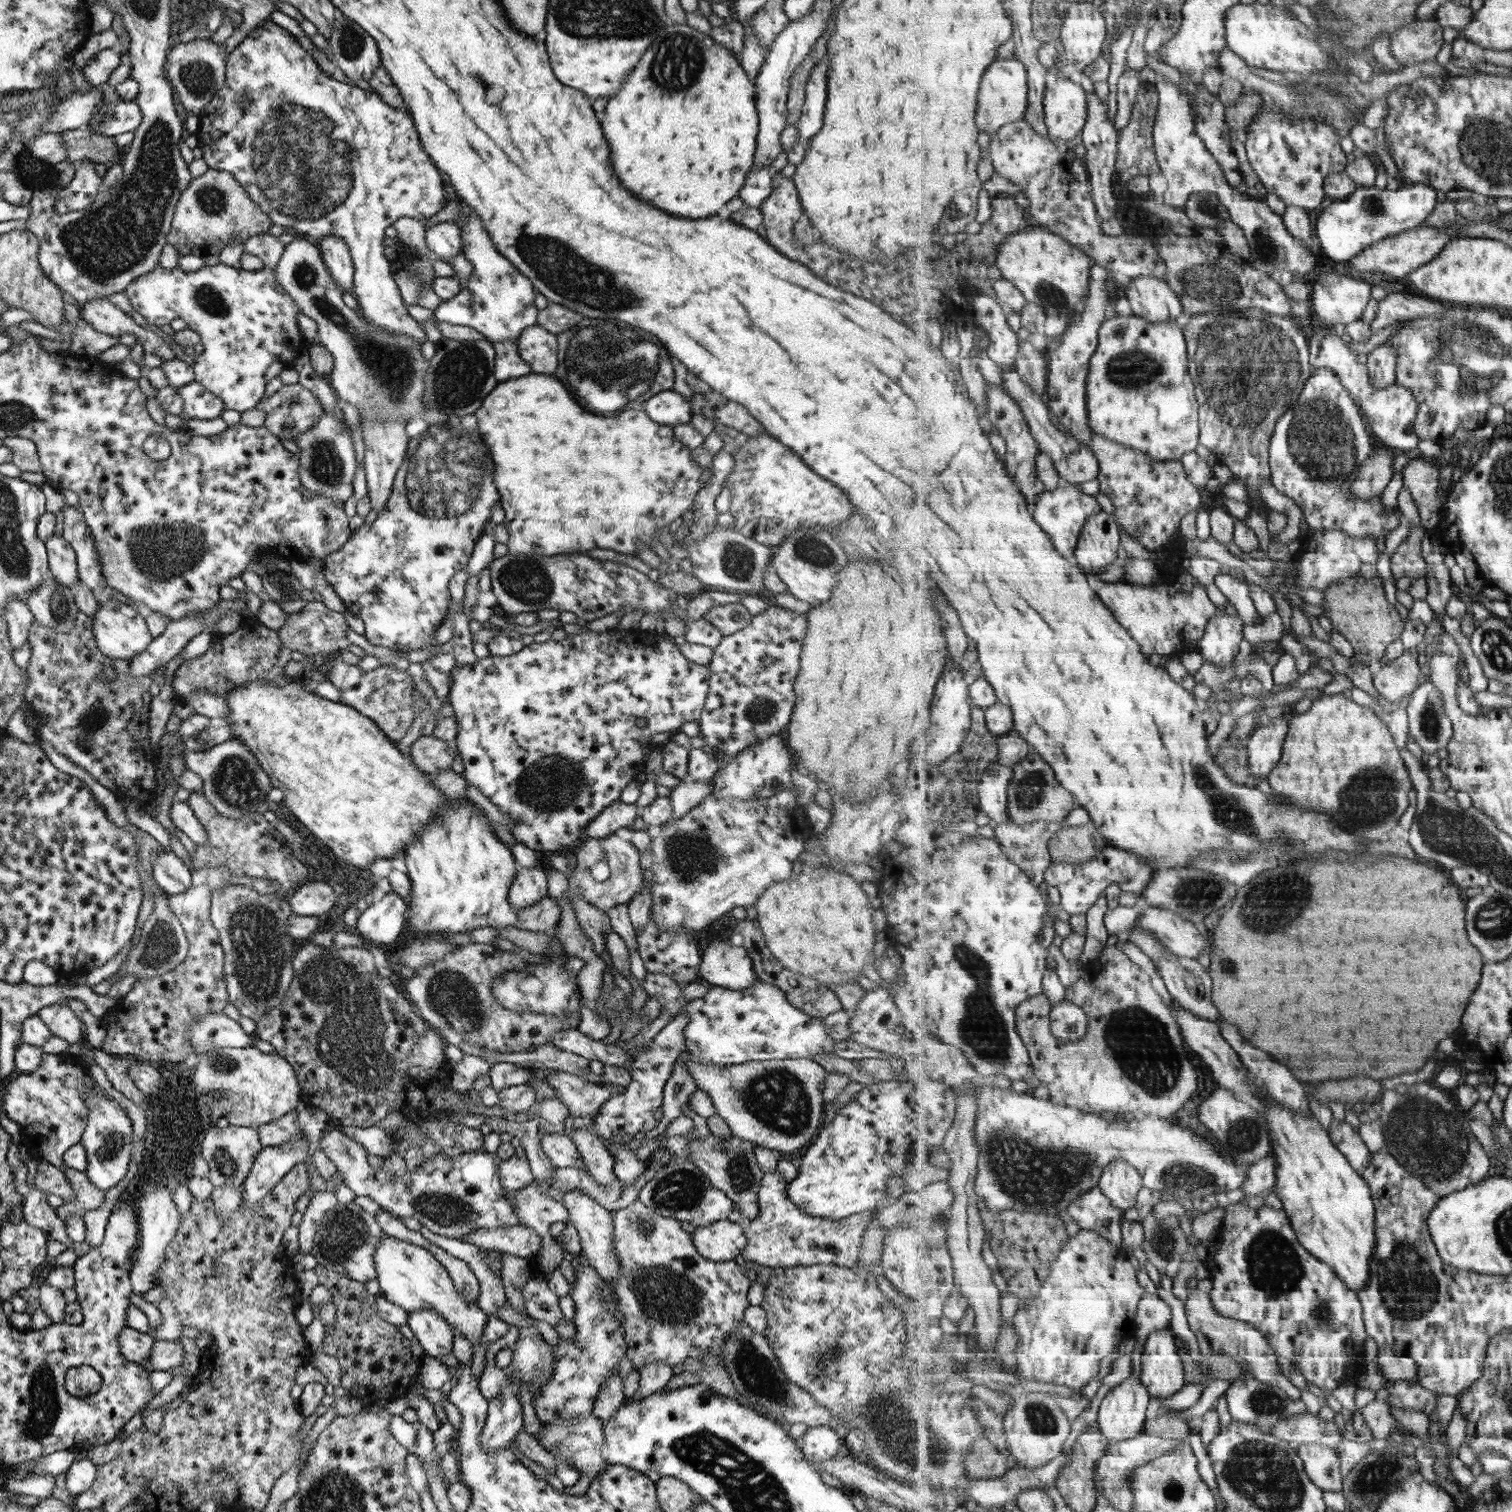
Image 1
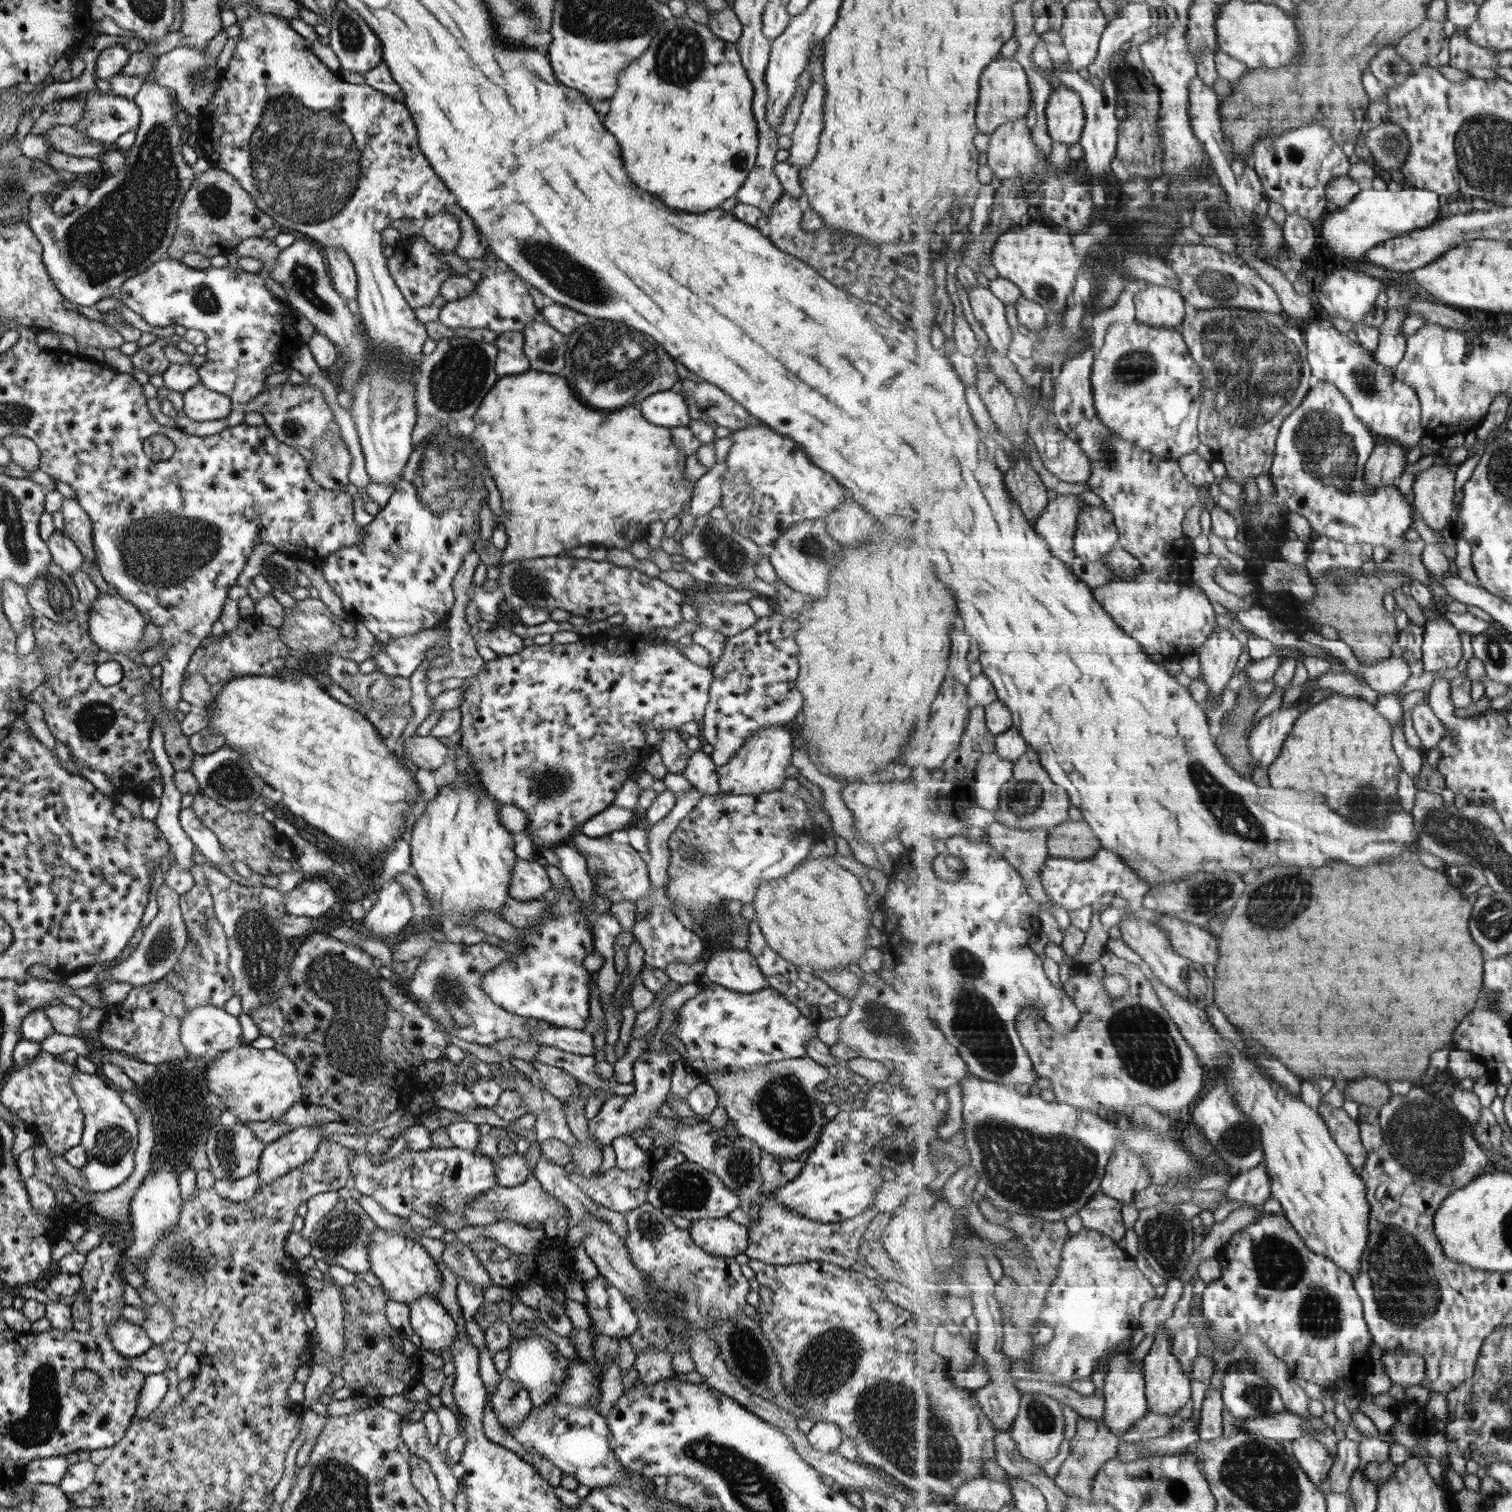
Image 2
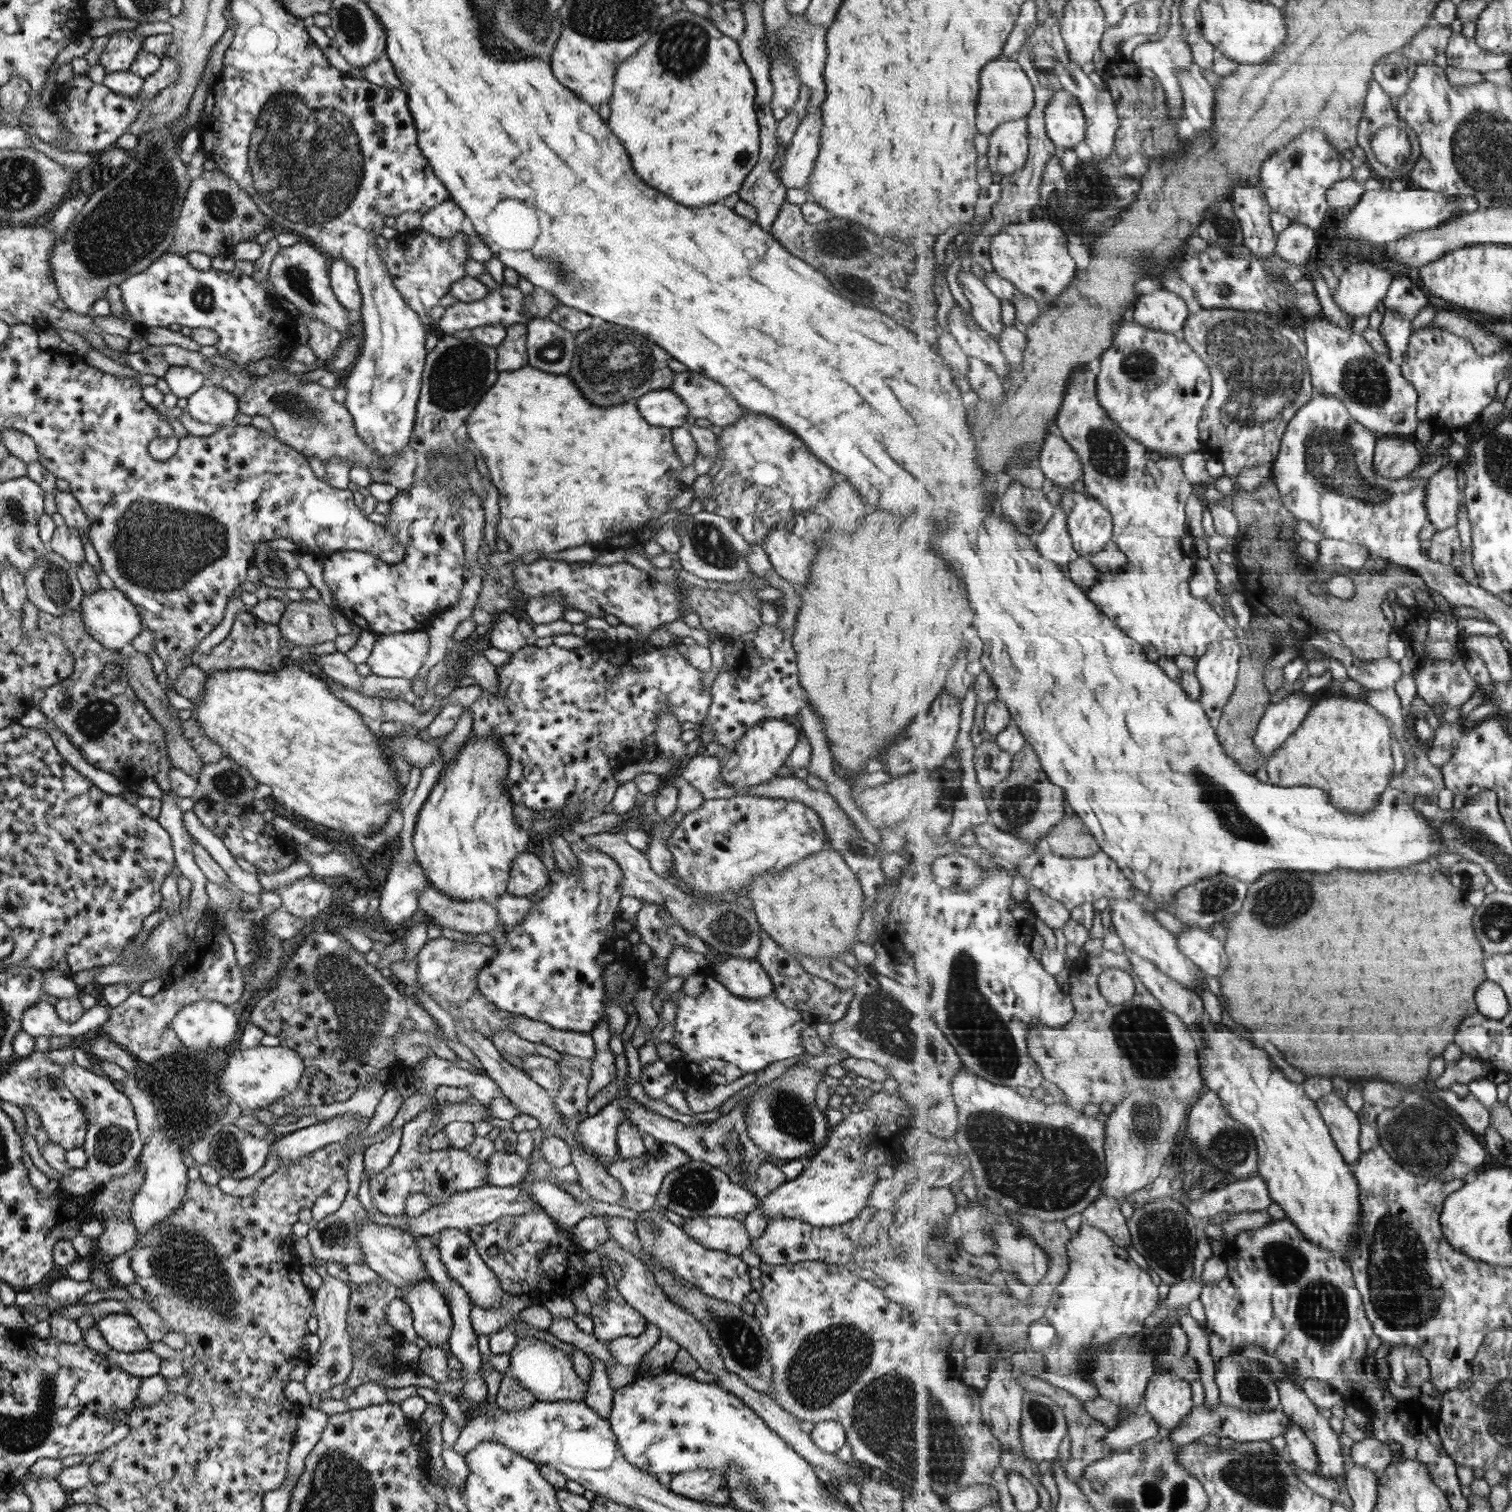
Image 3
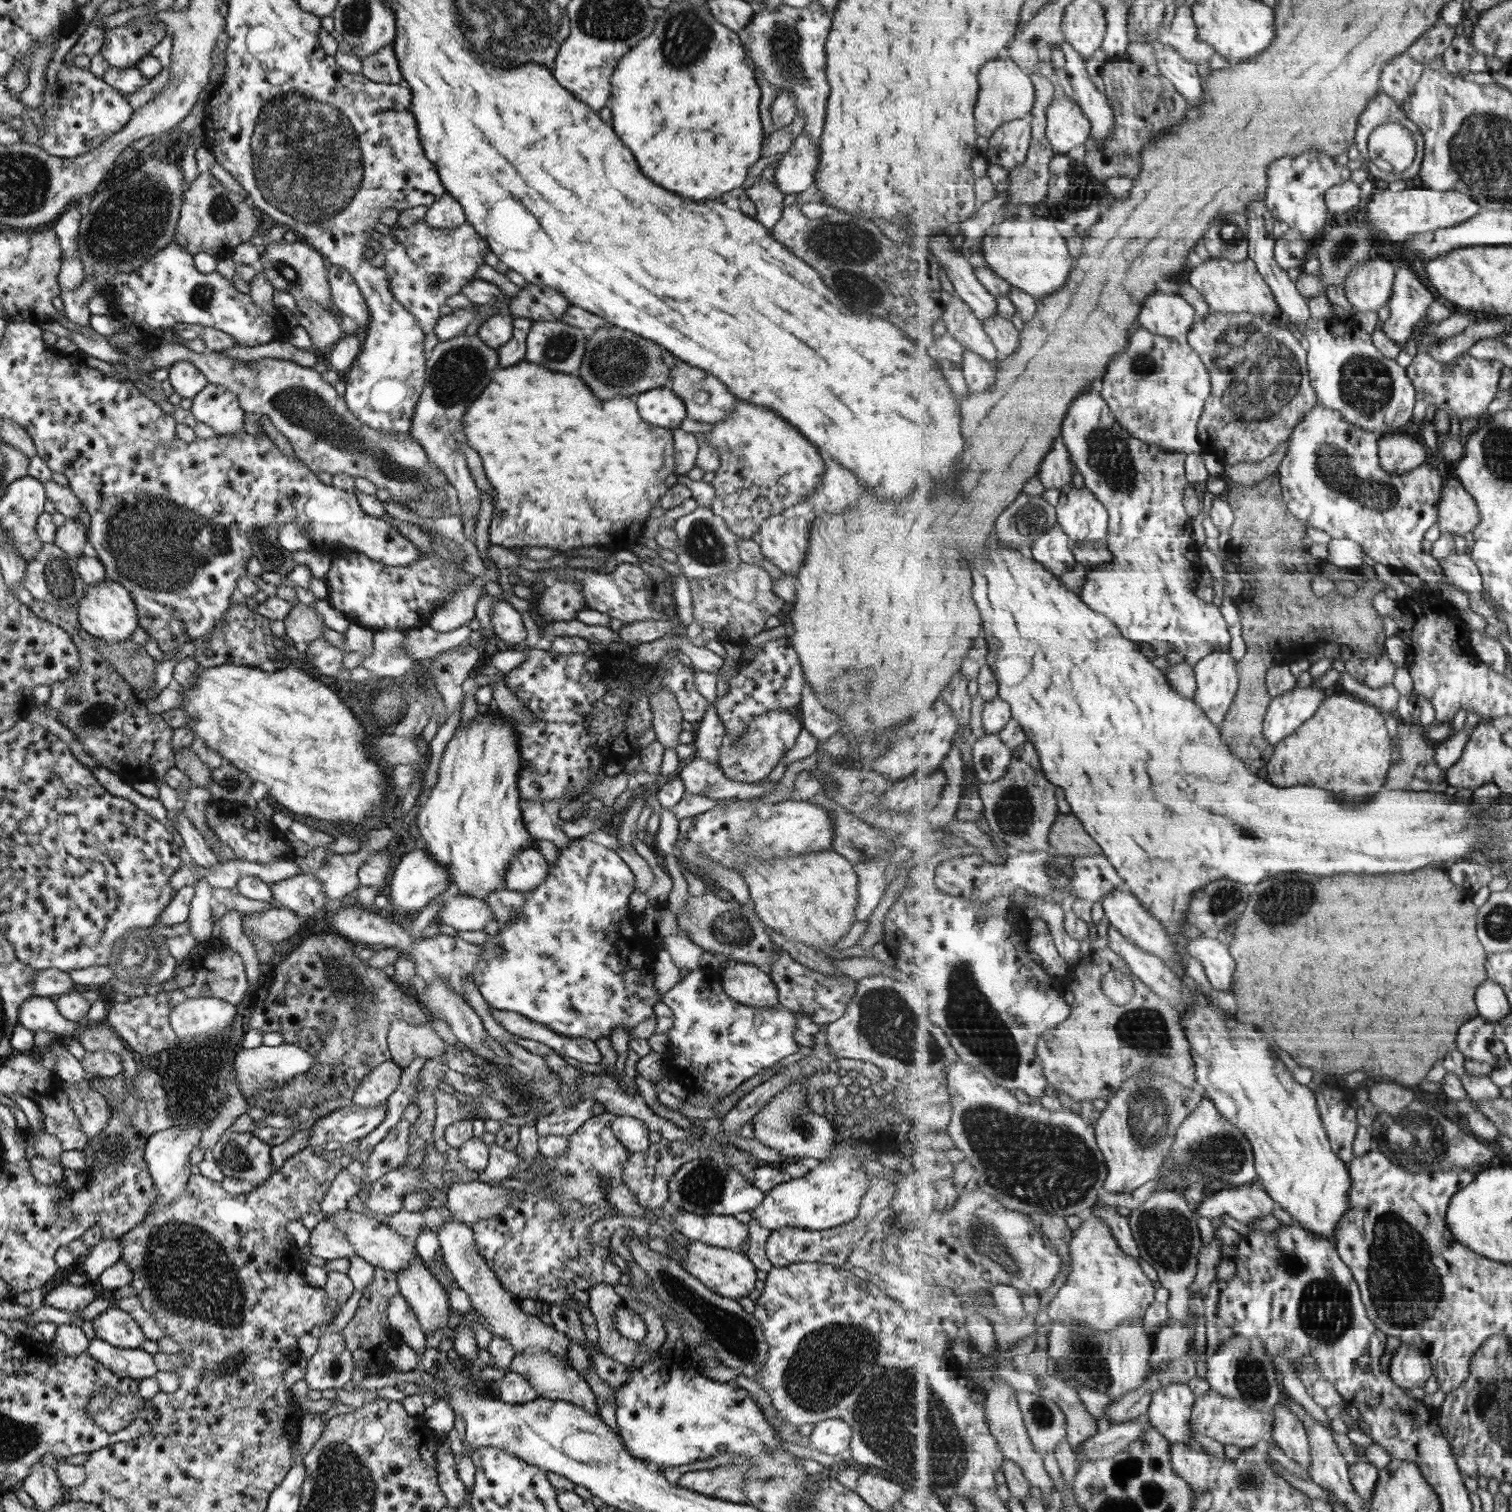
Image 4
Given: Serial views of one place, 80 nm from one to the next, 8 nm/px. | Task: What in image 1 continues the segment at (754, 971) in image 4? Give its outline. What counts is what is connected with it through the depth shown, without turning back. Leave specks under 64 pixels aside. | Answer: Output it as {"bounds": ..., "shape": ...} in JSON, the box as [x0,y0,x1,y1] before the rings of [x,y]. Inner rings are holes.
{"bounds":[698,939,756,989],"shape":[[[727,939],[709,941],[698,967],[698,978],[724,989],[749,988],[756,981],[753,964],[743,946],[733,946]]]}

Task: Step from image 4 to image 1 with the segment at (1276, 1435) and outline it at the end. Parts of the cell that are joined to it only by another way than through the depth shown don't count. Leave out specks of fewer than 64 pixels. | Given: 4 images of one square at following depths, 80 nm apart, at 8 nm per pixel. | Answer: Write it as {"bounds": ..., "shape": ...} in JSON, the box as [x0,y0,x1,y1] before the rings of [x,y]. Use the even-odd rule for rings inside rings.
{"bounds":[1298,1444,1344,1491],"shape":[[[1300,1444],[1298,1454],[1304,1460],[1305,1470],[1312,1481],[1324,1491],[1341,1491],[1344,1477],[1341,1474],[1341,1458],[1335,1449],[1326,1445]]]}

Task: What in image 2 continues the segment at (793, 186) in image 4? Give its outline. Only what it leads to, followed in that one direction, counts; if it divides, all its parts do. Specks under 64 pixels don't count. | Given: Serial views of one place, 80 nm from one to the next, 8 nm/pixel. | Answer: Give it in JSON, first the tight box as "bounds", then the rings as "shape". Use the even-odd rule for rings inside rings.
{"bounds":[786,77,823,170],"shape":[[[813,77],[801,103],[799,118],[789,134],[791,145],[787,149],[789,155],[786,162],[795,166],[797,170],[806,167],[817,152],[818,138],[823,124],[823,101],[823,84],[817,77]]]}

